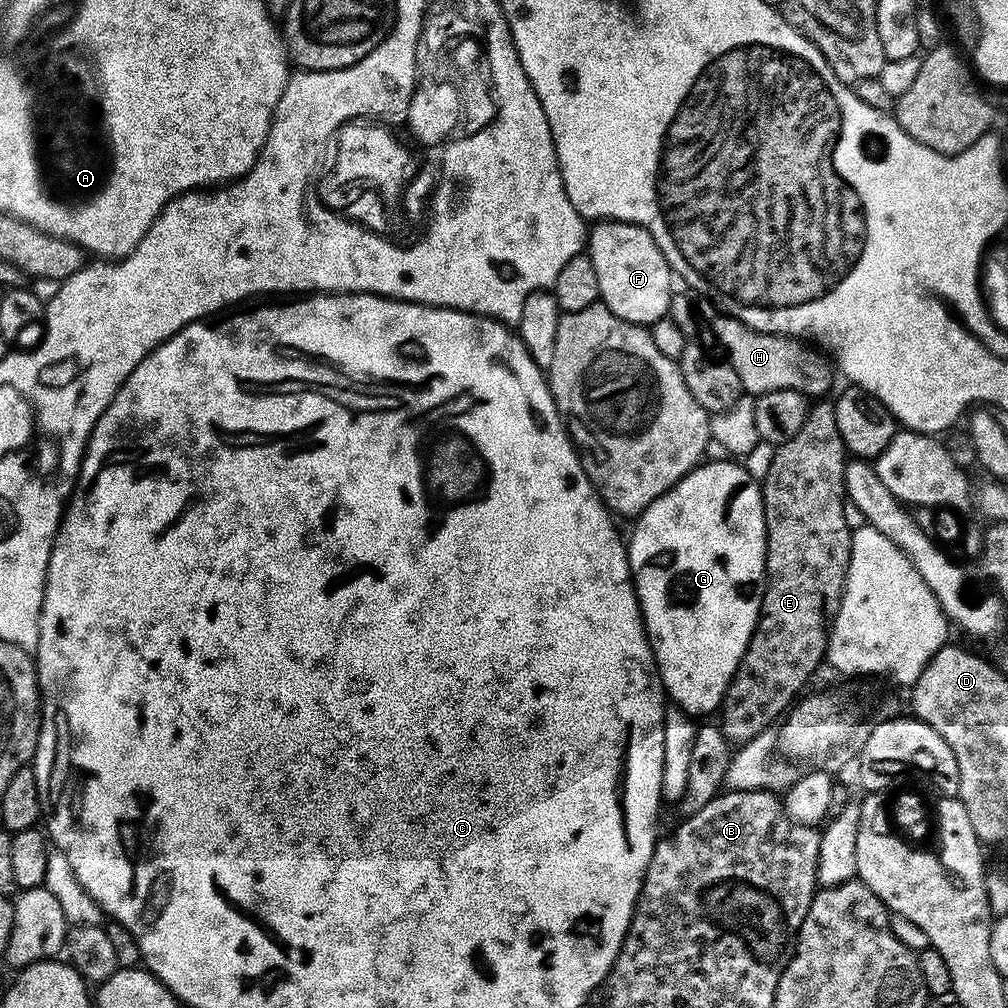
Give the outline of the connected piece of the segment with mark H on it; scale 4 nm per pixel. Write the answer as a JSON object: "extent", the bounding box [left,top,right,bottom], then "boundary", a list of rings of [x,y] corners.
{"extent":[712,315,834,398],"boundary":[[[716,315],[720,316],[712,320],[712,336],[720,343],[721,350],[725,352],[721,353],[734,374],[738,374],[738,382],[742,382],[745,393],[758,397],[770,390],[798,390],[809,398],[827,397],[824,395],[832,388],[834,364],[823,351],[794,336],[759,332],[757,328],[743,324],[737,316]]]}

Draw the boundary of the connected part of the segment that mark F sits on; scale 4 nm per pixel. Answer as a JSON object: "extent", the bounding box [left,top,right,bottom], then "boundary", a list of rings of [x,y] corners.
{"extent":[590,219,674,326],"boundary":[[[601,219],[599,223],[590,232],[590,255],[598,274],[600,300],[604,307],[631,324],[650,326],[655,320],[665,319],[668,303],[674,295],[674,273],[654,238],[647,228],[639,228],[624,220]]]}

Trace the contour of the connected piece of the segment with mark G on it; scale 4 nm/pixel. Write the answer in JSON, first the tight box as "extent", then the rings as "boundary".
{"extent":[627,459,766,713],"boundary":[[[731,459],[716,460],[713,464],[701,463],[687,472],[670,491],[662,494],[646,510],[635,517],[636,529],[632,532],[632,540],[627,541],[628,569],[632,571],[632,582],[636,585],[636,597],[640,603],[640,612],[644,616],[644,629],[648,632],[648,641],[656,659],[656,669],[660,671],[660,680],[664,683],[667,699],[672,700],[677,709],[685,713],[712,712],[721,707],[724,695],[732,681],[732,675],[742,662],[742,654],[746,654],[746,646],[750,642],[752,632],[760,617],[760,603],[764,597],[764,555],[766,554],[766,530],[764,529],[764,503],[760,493],[761,485],[743,468],[743,463]]]}

